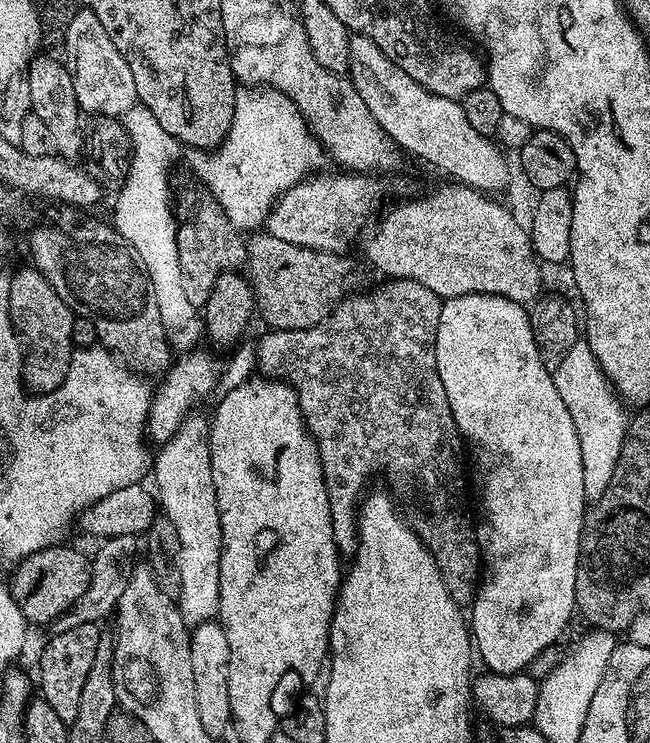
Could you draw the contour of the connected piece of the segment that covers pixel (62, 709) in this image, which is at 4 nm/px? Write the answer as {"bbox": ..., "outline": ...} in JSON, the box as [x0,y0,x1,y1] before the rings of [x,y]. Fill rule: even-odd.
{"bbox":[38,623,102,725],"outline":[[[99,623],[86,624],[71,627],[65,633],[58,633],[51,637],[52,641],[44,648],[44,653],[40,656],[40,684],[38,680],[39,695],[46,702],[50,702],[50,707],[62,718],[62,722],[70,725],[78,715],[78,706],[82,695],[82,685],[86,683],[86,678],[90,675],[90,666],[94,666],[94,654],[98,654],[98,642],[102,635],[102,628]]]}

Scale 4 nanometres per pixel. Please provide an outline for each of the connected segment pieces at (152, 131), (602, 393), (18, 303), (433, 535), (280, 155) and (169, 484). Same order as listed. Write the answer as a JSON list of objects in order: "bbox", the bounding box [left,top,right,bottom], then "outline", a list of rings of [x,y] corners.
[{"bbox":[114,107,202,354],"outline":[[[146,107],[132,108],[122,119],[132,143],[132,161],[128,164],[128,173],[123,184],[115,193],[114,227],[122,234],[122,238],[126,238],[126,242],[132,244],[150,278],[150,286],[158,302],[158,314],[168,334],[169,345],[177,353],[187,354],[199,345],[196,343],[200,336],[202,340],[202,316],[198,309],[186,302],[186,294],[182,294],[176,246],[178,220],[174,215],[173,205],[172,208],[168,205],[168,167],[176,156],[178,142],[173,136],[166,134],[162,126],[158,126],[158,122]]]},{"bbox":[552,342,629,502],"outline":[[[587,342],[570,346],[558,370],[552,372],[552,381],[554,386],[558,386],[558,394],[566,410],[570,410],[574,430],[578,430],[584,495],[589,501],[595,502],[606,490],[606,486],[610,486],[610,478],[614,478],[614,466],[618,466],[618,454],[622,454],[622,442],[628,433],[629,413],[624,413],[624,401],[616,395],[602,366],[598,366],[598,358],[594,358],[594,350],[590,350]]]},{"bbox":[10,266,74,393],"outline":[[[35,266],[20,268],[10,276],[10,322],[20,338],[24,350],[23,387],[29,393],[52,392],[60,388],[70,370],[74,343],[72,344],[72,320],[74,313],[62,298],[46,282],[46,278]]]},{"bbox":[255,279,482,606],"outline":[[[389,279],[388,284],[384,284],[381,288],[376,288],[373,292],[361,291],[359,294],[353,294],[337,304],[336,308],[329,314],[329,316],[322,321],[318,326],[313,328],[307,328],[306,330],[294,330],[293,332],[278,332],[275,330],[265,331],[265,336],[261,338],[260,344],[255,345],[256,350],[256,368],[258,369],[259,375],[264,378],[271,378],[274,380],[283,380],[285,384],[288,384],[296,392],[296,397],[300,403],[300,409],[304,415],[304,425],[308,428],[308,433],[312,435],[312,439],[316,442],[316,449],[320,455],[320,461],[322,462],[322,474],[324,475],[324,481],[326,482],[326,494],[330,498],[330,514],[332,515],[332,525],[334,526],[334,542],[336,543],[336,549],[342,554],[352,554],[355,553],[356,545],[358,543],[358,505],[361,503],[362,497],[365,495],[366,489],[369,487],[368,479],[375,474],[376,471],[381,468],[384,471],[384,476],[386,479],[392,483],[392,488],[390,487],[390,492],[393,497],[401,505],[404,504],[417,504],[418,507],[413,510],[412,513],[407,513],[406,519],[408,524],[413,530],[418,534],[418,538],[425,546],[430,550],[430,554],[434,558],[434,562],[440,568],[440,573],[444,579],[444,585],[446,590],[450,594],[450,598],[454,598],[454,602],[461,606],[471,605],[472,601],[476,599],[476,589],[478,587],[478,581],[482,576],[482,544],[478,539],[477,533],[474,531],[474,524],[472,528],[472,520],[468,517],[468,512],[464,509],[464,456],[466,460],[466,444],[460,435],[458,426],[454,422],[454,414],[450,410],[450,402],[446,398],[446,386],[442,386],[442,378],[438,378],[438,366],[436,365],[436,339],[438,338],[438,322],[442,318],[442,298],[438,294],[434,294],[434,290],[426,290],[426,286],[422,286],[417,282],[417,280],[393,280]]]},{"bbox":[192,86,326,230],"outline":[[[244,86],[236,93],[234,120],[220,147],[212,151],[200,150],[195,153],[192,168],[204,179],[203,187],[222,206],[226,218],[237,230],[259,229],[265,223],[273,204],[292,185],[319,173],[326,161],[324,147],[309,128],[307,120],[292,102],[281,92],[263,86]]]},{"bbox":[154,410,222,626],"outline":[[[200,410],[189,412],[186,419],[178,426],[172,440],[161,445],[154,456],[154,476],[156,472],[155,495],[158,497],[159,507],[163,515],[174,522],[178,530],[178,546],[180,557],[178,570],[182,570],[182,586],[178,593],[178,607],[184,623],[195,626],[208,621],[215,621],[220,611],[220,555],[222,554],[222,526],[220,525],[220,511],[218,510],[218,498],[214,494],[214,474],[210,470],[210,438],[208,426],[210,420],[203,416]]]}]

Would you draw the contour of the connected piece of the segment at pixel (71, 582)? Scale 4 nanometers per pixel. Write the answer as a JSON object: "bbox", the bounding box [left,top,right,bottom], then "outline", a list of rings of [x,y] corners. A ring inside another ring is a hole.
{"bbox":[10,547,89,625],"outline":[[[64,547],[43,548],[15,565],[16,573],[13,574],[12,580],[10,579],[10,591],[29,625],[51,625],[63,612],[70,611],[86,592],[89,557],[84,557],[76,548]]]}

